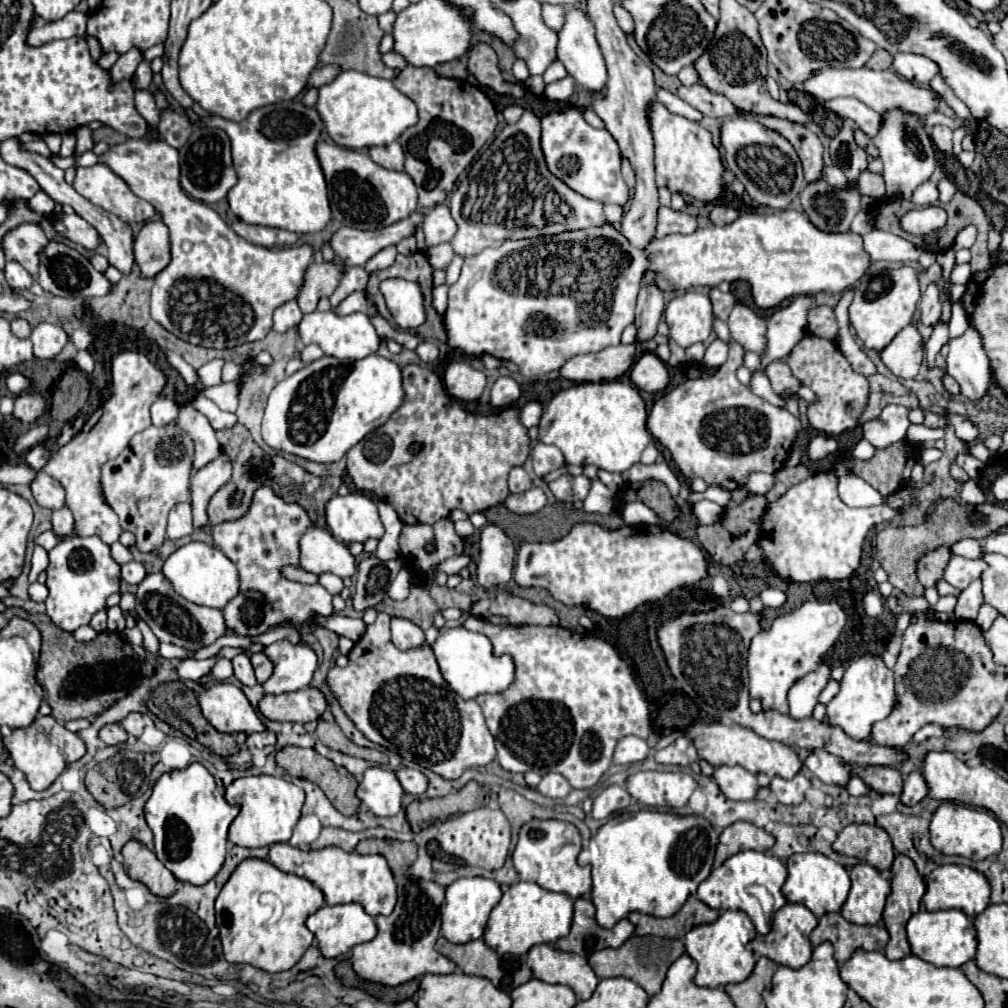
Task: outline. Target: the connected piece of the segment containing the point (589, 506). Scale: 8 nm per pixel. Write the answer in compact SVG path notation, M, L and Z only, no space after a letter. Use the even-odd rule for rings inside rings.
M591 465L583 468L584 475L591 479L591 489L583 501L583 510L587 513L602 511L609 514L617 507L616 494L599 481L597 471L598 468Z

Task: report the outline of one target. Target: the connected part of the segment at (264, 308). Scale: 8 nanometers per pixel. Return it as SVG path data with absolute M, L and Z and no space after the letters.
M129 139L111 145L109 153L101 153L101 157L97 157L97 153L93 151L87 151L81 157L61 157L51 153L49 159L59 169L81 167L81 165L89 167L103 163L113 173L117 173L137 197L149 201L159 211L171 235L171 263L155 277L155 285L151 289L151 317L175 337L207 349L225 349L225 347L231 349L243 343L259 341L265 339L265 335L273 325L271 321L273 311L279 305L297 297L303 281L303 273L313 259L311 245L267 249L239 237L211 207L195 199L189 199L189 195L183 193L183 189L179 187L179 153L165 141Z

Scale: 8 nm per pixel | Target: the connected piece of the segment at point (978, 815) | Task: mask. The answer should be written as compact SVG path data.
M943 803L931 819L929 825L931 845L945 855L961 855L973 861L987 859L1001 851L1001 827L997 819L983 809L973 809L961 803Z

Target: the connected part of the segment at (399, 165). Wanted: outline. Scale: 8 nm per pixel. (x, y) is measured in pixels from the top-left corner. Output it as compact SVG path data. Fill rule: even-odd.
M393 141L391 145L385 145L385 147L371 147L369 149L369 157L385 167L385 169L393 169L393 171L403 171L403 161L405 161L405 155L403 155L403 149L399 145L399 141Z

